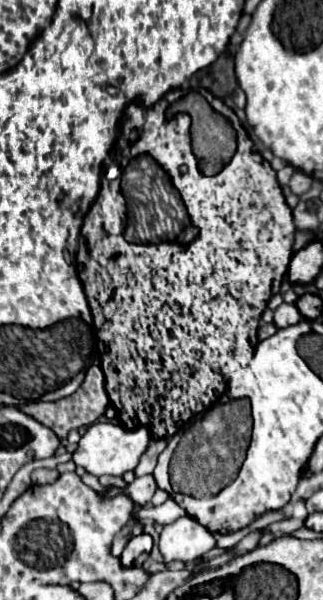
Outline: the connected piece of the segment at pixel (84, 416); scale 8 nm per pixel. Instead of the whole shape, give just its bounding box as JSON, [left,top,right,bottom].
[23,365,109,441]

